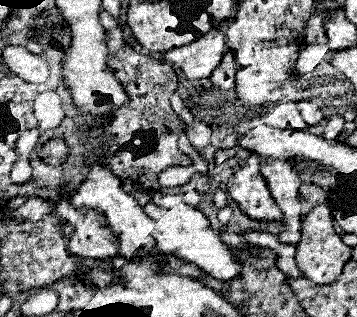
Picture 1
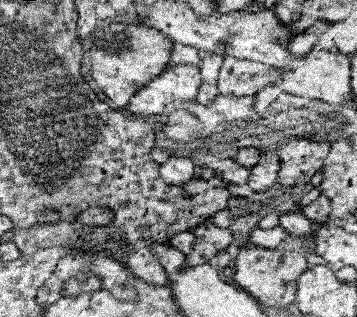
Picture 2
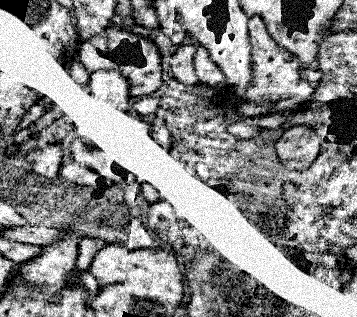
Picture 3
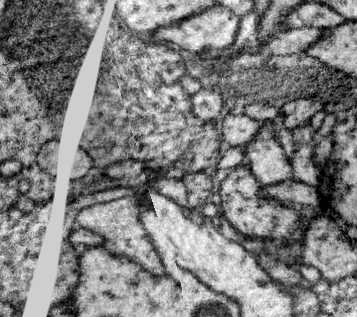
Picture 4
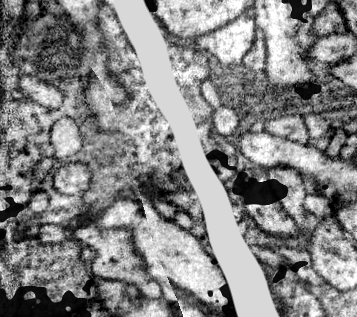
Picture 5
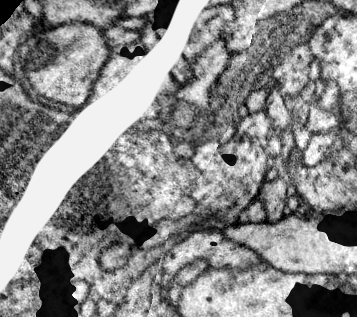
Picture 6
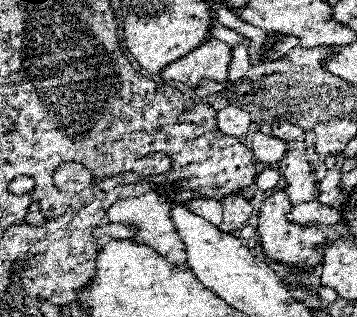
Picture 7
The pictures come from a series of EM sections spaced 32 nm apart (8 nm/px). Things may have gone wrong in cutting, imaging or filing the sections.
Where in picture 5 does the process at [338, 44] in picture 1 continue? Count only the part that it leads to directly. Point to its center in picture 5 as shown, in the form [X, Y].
[328, 50]

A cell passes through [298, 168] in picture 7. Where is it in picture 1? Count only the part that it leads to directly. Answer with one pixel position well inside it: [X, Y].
[282, 179]

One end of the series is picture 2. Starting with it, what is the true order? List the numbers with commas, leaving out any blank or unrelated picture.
2, 6, 7, 4, 3, 5, 1

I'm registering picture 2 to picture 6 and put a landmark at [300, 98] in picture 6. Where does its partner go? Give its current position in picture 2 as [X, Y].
[292, 187]

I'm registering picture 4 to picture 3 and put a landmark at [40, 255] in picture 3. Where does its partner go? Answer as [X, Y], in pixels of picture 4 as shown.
[293, 16]

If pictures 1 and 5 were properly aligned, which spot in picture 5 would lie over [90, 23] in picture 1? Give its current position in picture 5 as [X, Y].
[93, 25]

